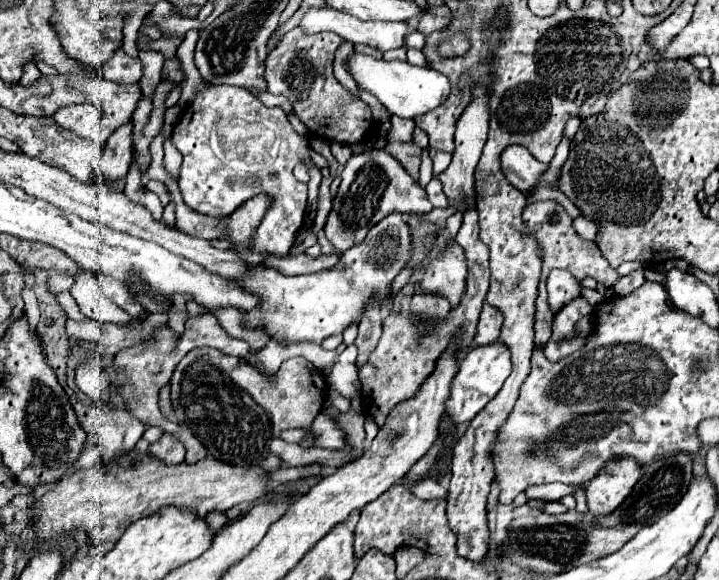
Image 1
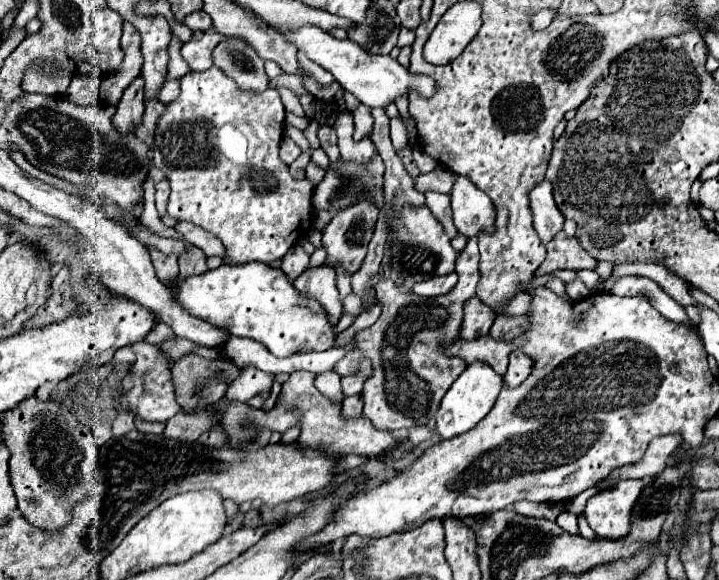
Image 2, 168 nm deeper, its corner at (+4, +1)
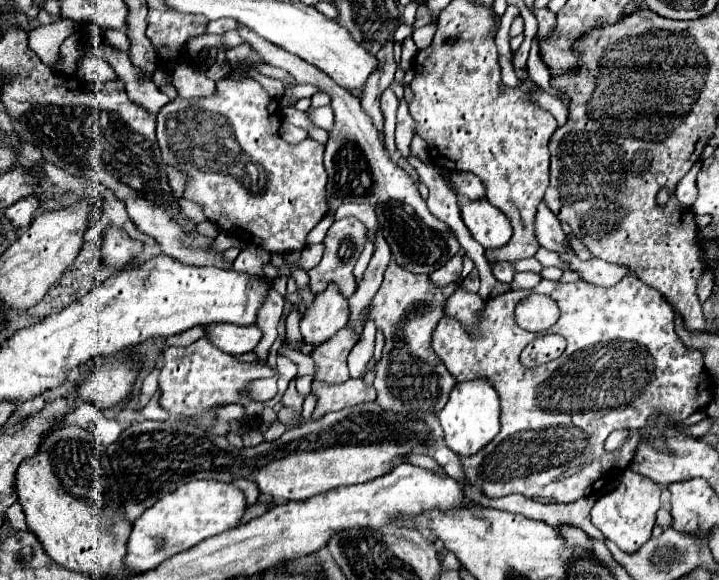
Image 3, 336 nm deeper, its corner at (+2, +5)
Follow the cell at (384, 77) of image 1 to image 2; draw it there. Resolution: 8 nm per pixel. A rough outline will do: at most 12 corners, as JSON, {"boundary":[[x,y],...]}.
{"boundary":[[317,25],[279,31],[367,107],[435,83]]}

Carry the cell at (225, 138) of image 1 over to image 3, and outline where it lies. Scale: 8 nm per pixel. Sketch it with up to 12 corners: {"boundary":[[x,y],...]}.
{"boundary":[[231,63],[157,113],[183,199],[269,253],[327,213],[323,145]]}

